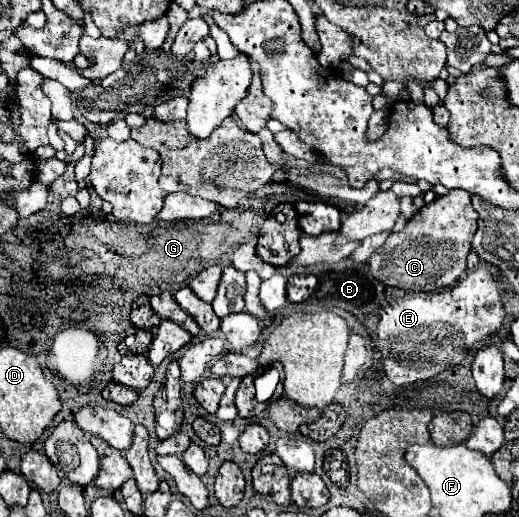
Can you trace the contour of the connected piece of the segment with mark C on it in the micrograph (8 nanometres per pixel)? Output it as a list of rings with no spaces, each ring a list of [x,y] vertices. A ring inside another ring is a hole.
[[[451,190],[447,196],[439,196],[415,212],[401,232],[391,232],[385,244],[369,256],[369,272],[387,286],[413,292],[433,292],[451,286],[467,268],[465,258],[471,252],[475,230],[477,212],[471,206],[471,194]]]

